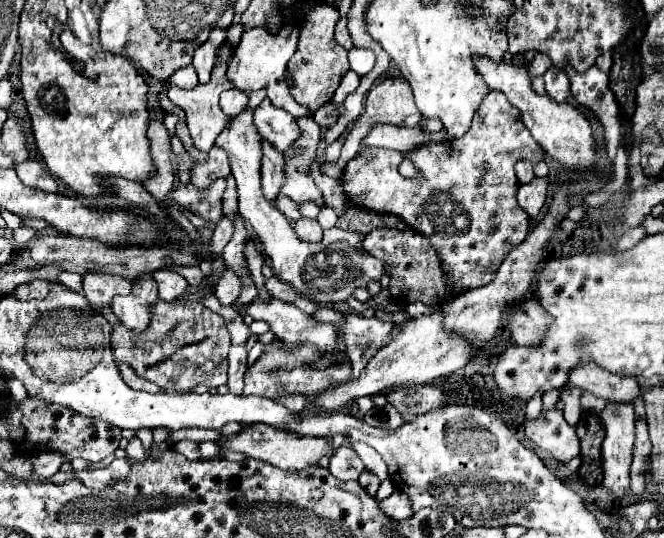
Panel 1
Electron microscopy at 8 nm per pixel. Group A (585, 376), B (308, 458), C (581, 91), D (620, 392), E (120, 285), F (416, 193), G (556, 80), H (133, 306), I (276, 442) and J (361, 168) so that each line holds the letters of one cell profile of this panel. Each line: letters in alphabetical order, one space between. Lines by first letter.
A D
B I
C
E
F J
G
H

